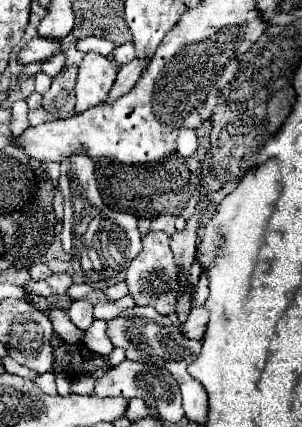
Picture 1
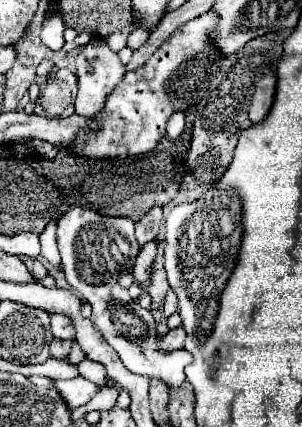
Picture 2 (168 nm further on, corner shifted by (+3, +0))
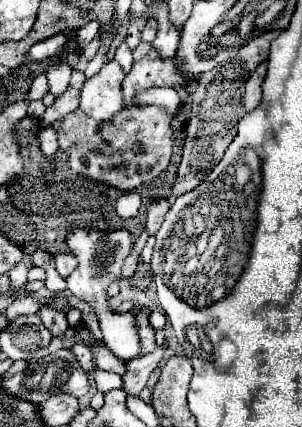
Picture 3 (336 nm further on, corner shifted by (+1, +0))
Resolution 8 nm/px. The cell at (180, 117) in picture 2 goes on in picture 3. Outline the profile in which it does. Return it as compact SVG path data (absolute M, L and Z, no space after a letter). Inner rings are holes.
M151 88L151 90L141 92L137 102L139 102L139 106L155 104L155 106L161 106L165 110L177 110L179 104L181 104L181 98L177 96L177 90L171 90L171 88Z

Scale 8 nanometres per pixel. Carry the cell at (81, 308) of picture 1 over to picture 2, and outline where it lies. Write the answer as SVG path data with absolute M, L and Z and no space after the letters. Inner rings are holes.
M51 314L51 332L55 338L61 340L73 340L75 336L75 328L65 314Z

